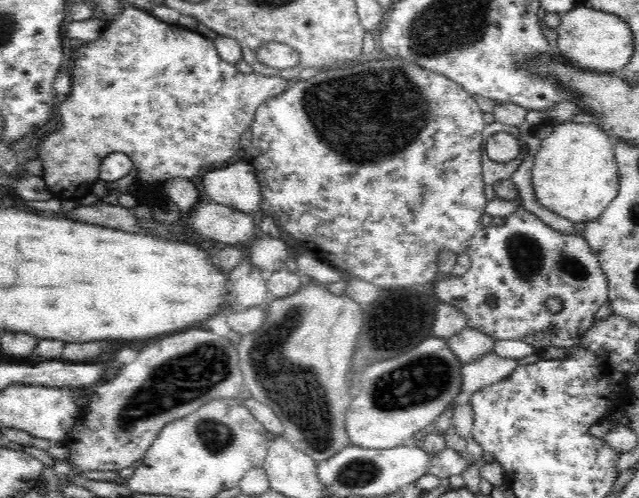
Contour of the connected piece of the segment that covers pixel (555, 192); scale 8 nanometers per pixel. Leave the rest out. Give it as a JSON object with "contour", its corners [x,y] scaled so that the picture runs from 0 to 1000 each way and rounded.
{"contour":[[[894,241],[867,255],[844,293],[831,347],[844,408],[897,448],[934,440],[966,396],[969,380],[959,289],[953,269],[934,247]]]}

